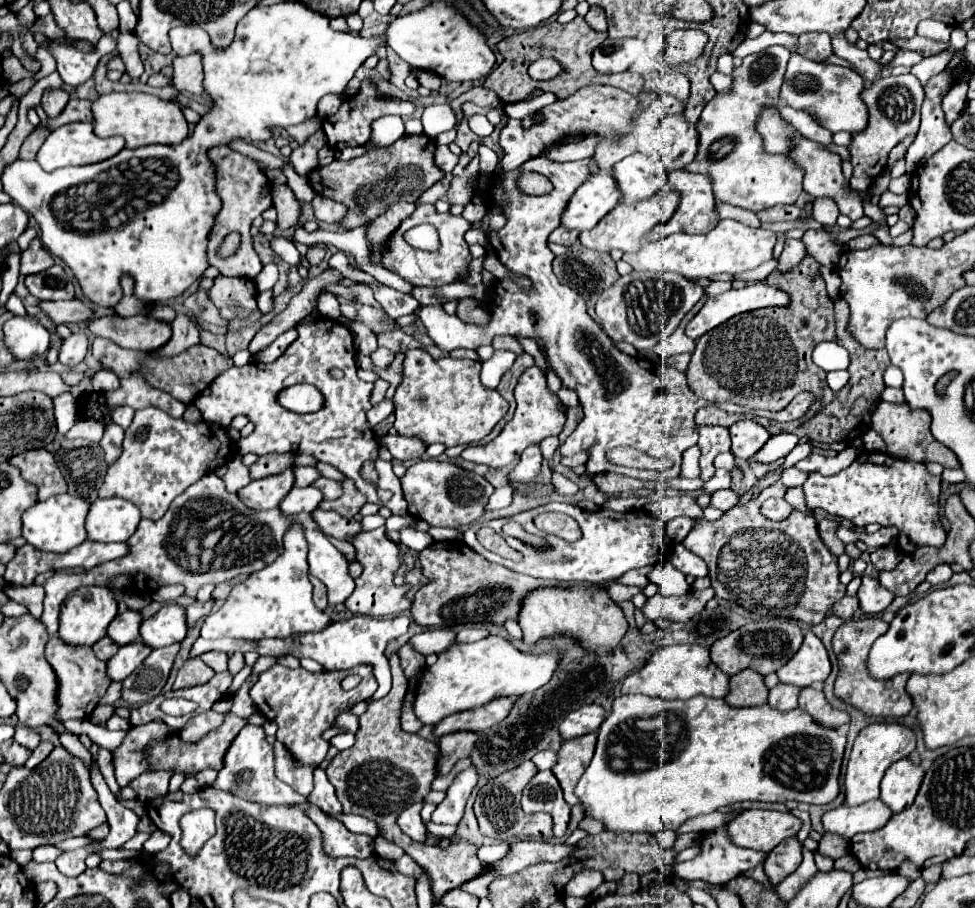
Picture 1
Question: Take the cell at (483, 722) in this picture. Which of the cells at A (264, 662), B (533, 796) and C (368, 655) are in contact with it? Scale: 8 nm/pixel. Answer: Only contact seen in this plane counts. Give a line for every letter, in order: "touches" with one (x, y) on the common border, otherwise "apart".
A: apart
B: apart
C: apart

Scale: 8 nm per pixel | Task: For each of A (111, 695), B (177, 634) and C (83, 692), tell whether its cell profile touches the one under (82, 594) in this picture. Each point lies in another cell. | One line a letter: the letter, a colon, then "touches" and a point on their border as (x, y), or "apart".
A: apart
B: apart
C: touches (71, 644)

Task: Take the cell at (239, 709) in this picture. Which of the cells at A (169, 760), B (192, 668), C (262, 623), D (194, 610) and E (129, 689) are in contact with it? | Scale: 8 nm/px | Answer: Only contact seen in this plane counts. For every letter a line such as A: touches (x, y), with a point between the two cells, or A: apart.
A: touches (240, 715)
B: apart
C: apart
D: apart
E: apart

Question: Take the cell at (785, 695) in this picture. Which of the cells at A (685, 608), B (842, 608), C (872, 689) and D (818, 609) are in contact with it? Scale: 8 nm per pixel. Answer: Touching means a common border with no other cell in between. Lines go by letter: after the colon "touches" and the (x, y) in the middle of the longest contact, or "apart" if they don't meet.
A: apart
B: apart
C: apart
D: apart

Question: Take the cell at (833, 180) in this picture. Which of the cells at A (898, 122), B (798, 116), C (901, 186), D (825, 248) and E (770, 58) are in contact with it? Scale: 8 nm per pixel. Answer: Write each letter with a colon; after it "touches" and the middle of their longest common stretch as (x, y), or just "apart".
A: touches (854, 189)
B: touches (798, 131)
C: apart
D: apart
E: touches (778, 153)

